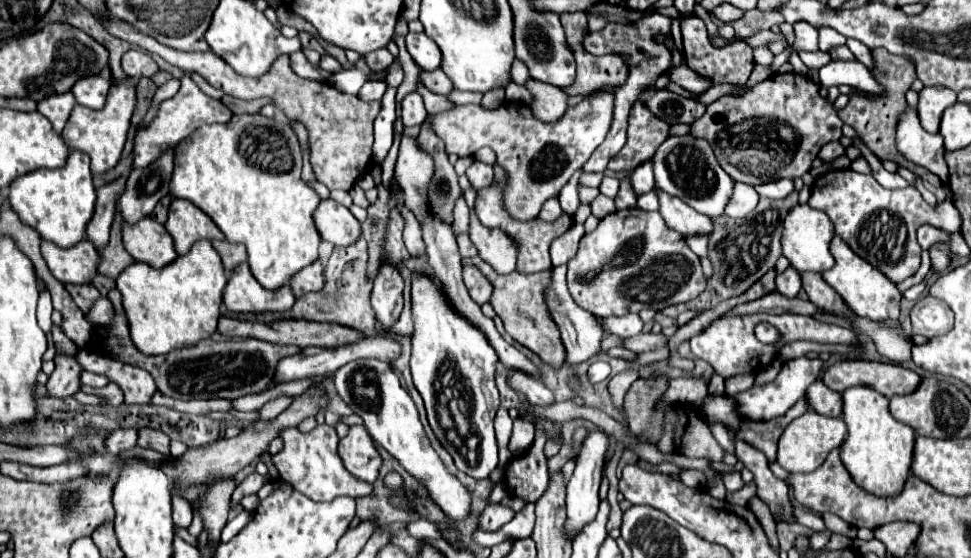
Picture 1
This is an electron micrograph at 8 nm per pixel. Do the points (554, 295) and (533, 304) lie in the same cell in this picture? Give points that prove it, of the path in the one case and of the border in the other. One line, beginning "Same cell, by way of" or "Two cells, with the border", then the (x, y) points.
Two cells, with the border (550, 271), (550, 279), (547, 280), (543, 296), (546, 309), (549, 309), (554, 325), (557, 325), (557, 328), (560, 330), (566, 361)

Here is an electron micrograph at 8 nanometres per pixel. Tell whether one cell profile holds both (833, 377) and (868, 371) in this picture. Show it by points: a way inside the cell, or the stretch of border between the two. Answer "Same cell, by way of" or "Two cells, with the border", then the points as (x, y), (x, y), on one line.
Same cell, by way of (851, 379)

